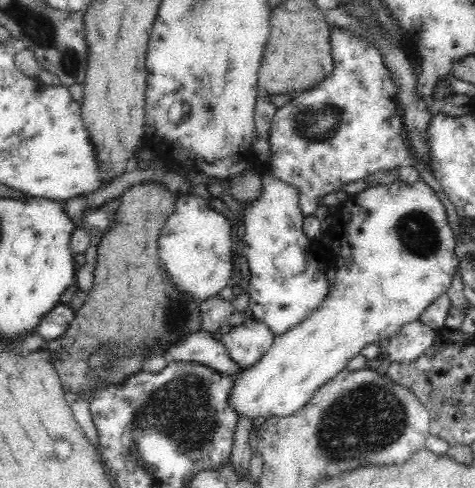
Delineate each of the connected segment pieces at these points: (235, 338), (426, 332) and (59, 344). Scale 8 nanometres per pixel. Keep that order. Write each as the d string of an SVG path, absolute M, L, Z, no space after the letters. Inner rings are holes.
M249 317L246 322L234 325L230 332L223 335L222 343L234 363L238 364L240 370L244 370L256 364L270 350L274 339L275 336L266 324Z
M418 320L405 324L389 337L389 344L384 348L390 363L409 363L424 354L434 342L437 331Z
M154 182L132 186L120 196L120 206L115 214L114 226L97 240L98 256L94 286L88 292L84 306L75 312L74 320L68 328L48 346L51 359L54 360L55 369L68 397L78 392L89 394L96 385L106 386L122 382L126 376L140 372L142 360L145 359L144 354L162 350L162 344L166 342L170 344L179 337L200 330L198 303L175 290L158 255L157 240L168 218L175 212L177 197L176 193ZM100 346L107 346L107 348L113 346L117 359L107 371L92 373L88 367L88 358L90 352Z

